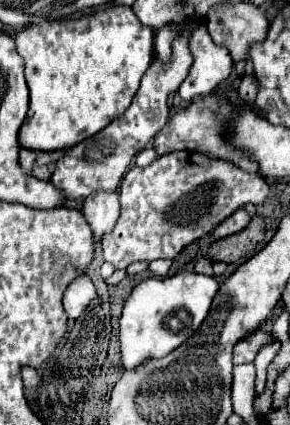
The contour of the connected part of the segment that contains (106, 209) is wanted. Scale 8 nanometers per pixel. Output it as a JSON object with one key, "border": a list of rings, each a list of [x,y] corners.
{"border":[[[96,192],[84,200],[82,212],[92,226],[94,238],[100,240],[110,228],[114,228],[118,216],[120,216],[120,202],[118,202],[118,192]]]}

